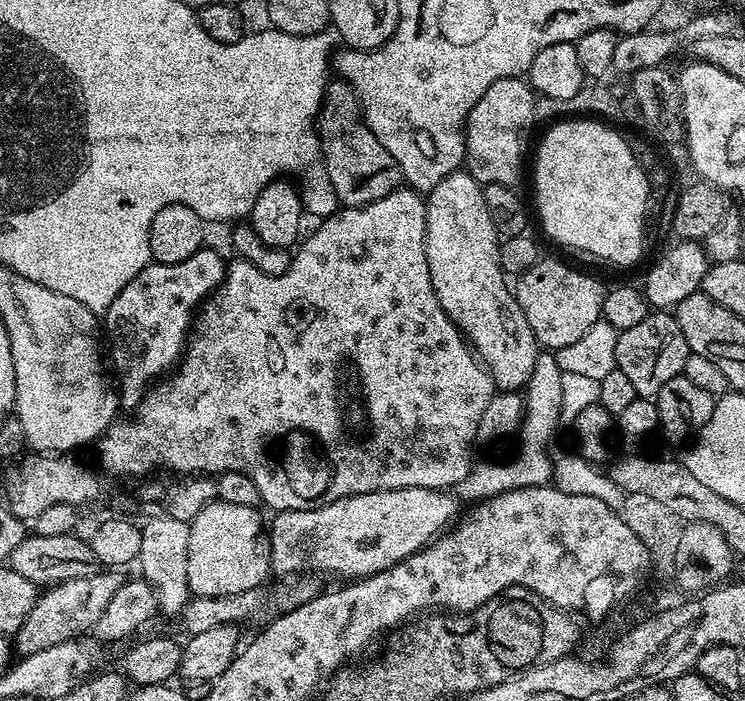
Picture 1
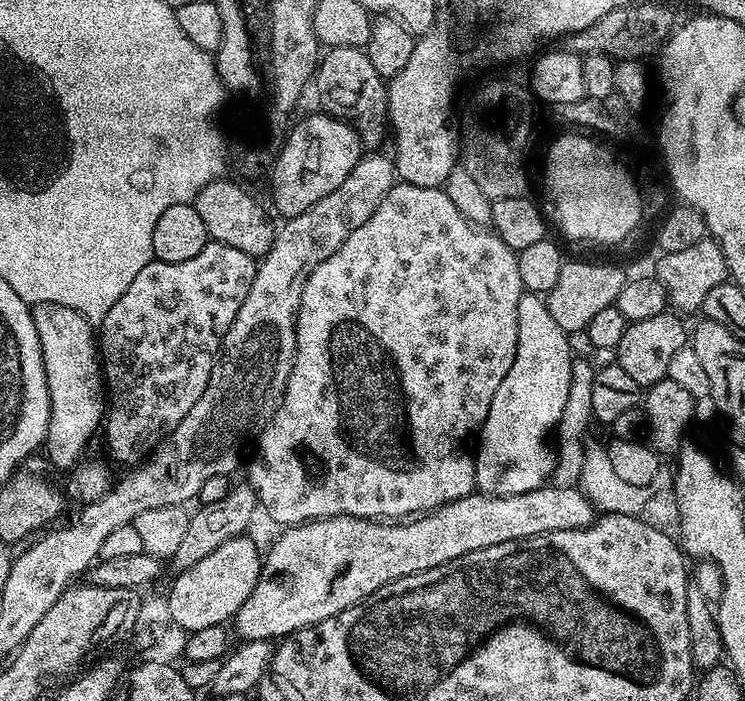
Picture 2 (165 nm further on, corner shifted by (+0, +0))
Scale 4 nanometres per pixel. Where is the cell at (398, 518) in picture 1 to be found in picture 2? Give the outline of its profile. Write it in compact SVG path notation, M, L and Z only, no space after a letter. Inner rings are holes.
M545 486L526 494L509 496L486 496L477 490L470 496L463 496L433 512L408 518L403 522L367 520L357 516L329 516L326 520L307 520L304 524L293 524L281 531L284 533L273 542L269 552L263 553L260 580L254 590L250 590L250 598L246 598L246 602L242 602L236 612L234 632L244 642L279 642L306 626L314 626L326 618L334 618L334 614L362 602L370 594L398 578L406 578L422 570L434 570L434 566L442 566L474 550L486 550L486 546L498 546L502 542L525 540L531 536L545 536L548 532L558 530L578 530L593 523L597 516L597 509L579 487L560 489Z

